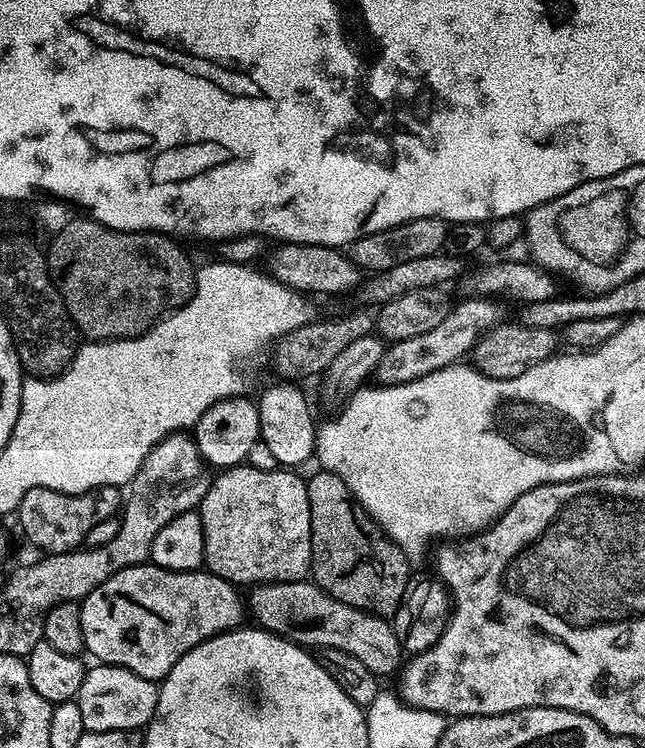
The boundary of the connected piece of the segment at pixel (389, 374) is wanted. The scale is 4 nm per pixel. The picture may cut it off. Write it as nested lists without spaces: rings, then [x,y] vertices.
[[[464,298],[461,304],[457,303],[452,311],[446,314],[446,318],[442,318],[442,322],[438,326],[434,326],[434,330],[430,330],[426,334],[418,334],[418,338],[406,338],[389,343],[384,349],[382,358],[378,362],[374,373],[374,380],[377,385],[389,388],[390,386],[398,386],[399,384],[409,384],[418,378],[422,378],[426,374],[434,374],[434,370],[442,370],[451,364],[459,364],[471,353],[473,346],[480,341],[481,336],[490,328],[495,328],[498,323],[496,317],[496,308],[491,299],[488,298]]]

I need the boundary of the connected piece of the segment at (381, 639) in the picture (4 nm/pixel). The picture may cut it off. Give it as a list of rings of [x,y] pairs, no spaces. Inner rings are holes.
[[[307,579],[281,584],[258,584],[249,592],[252,593],[247,593],[246,602],[250,607],[251,619],[253,616],[256,619],[253,621],[259,627],[291,640],[293,644],[309,650],[346,650],[346,654],[354,654],[354,658],[358,658],[358,662],[362,662],[362,666],[370,669],[377,678],[385,678],[401,667],[401,637],[383,616],[346,606],[346,602],[338,602],[338,598],[326,594]]]

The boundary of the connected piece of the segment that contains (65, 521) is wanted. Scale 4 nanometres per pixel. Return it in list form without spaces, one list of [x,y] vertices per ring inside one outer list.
[[[107,484],[101,488],[92,488],[88,492],[70,494],[49,488],[26,490],[18,509],[20,528],[24,536],[44,554],[54,552],[71,552],[84,544],[86,534],[90,534],[98,522],[106,522],[106,518],[116,516],[122,508],[122,492],[115,484]]]

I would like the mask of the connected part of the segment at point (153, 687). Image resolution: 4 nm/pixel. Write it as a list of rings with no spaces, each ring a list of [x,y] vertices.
[[[97,663],[95,667],[89,667],[85,671],[82,686],[75,699],[78,710],[82,713],[84,731],[130,730],[135,732],[149,724],[158,706],[159,687],[153,681],[113,664]]]

